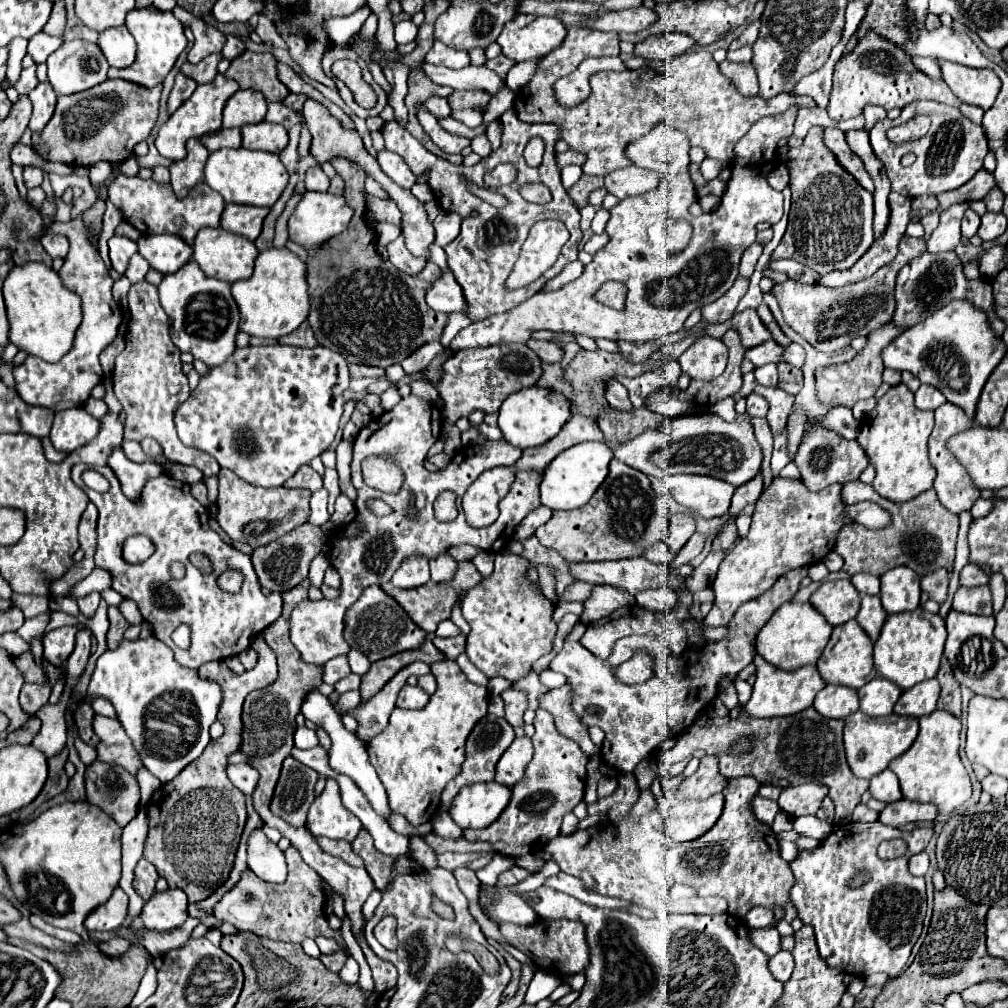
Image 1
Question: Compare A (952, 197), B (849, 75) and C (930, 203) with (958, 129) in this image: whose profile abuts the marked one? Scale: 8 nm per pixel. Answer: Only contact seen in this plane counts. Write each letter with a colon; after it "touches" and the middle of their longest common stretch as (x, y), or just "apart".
A: touches (960, 185)
B: touches (933, 101)
C: touches (923, 194)

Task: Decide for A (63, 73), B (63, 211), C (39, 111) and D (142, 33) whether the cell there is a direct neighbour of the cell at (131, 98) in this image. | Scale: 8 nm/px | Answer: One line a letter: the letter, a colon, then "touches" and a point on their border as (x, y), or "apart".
A: touches (83, 90)
B: apart
C: touches (50, 119)
D: touches (135, 82)

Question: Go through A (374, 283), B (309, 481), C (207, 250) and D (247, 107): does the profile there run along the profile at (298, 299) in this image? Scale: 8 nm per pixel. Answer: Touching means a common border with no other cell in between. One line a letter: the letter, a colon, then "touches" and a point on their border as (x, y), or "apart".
A: touches (307, 292)
B: apart
C: touches (252, 271)
D: apart

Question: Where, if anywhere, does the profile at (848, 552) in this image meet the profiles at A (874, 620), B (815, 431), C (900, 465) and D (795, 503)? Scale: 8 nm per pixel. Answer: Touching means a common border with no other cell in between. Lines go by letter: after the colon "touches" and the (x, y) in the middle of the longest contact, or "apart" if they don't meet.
A: apart
B: touches (850, 481)
C: touches (897, 501)
D: touches (860, 523)

